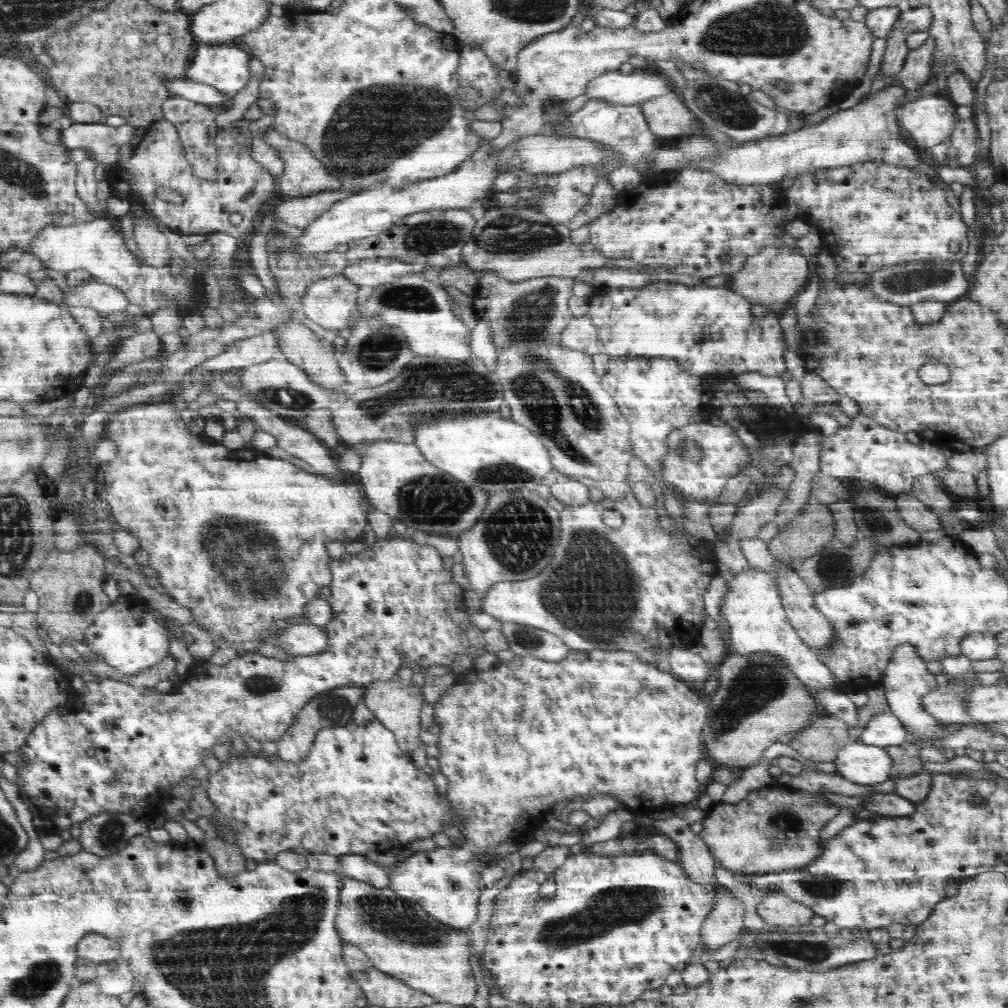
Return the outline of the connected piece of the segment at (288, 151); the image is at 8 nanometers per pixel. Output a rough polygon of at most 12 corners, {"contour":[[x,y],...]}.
{"contour":[[272,126],[264,143],[278,151],[283,174],[275,178],[284,198],[300,198],[343,182],[300,141]]}

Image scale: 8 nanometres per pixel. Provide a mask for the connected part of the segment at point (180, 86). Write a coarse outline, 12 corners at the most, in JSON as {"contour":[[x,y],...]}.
{"contour":[[172,80],[166,89],[198,104],[224,106],[230,98],[212,86]]}

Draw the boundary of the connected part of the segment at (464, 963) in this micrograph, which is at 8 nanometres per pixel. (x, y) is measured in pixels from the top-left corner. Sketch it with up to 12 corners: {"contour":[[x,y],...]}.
{"contour":[[340,873],[335,927],[373,967],[471,1006],[471,938]]}

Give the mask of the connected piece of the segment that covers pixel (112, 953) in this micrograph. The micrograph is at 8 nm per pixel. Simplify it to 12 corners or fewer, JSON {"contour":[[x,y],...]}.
{"contour":[[88,933],[76,954],[94,963],[121,958],[119,944]]}

